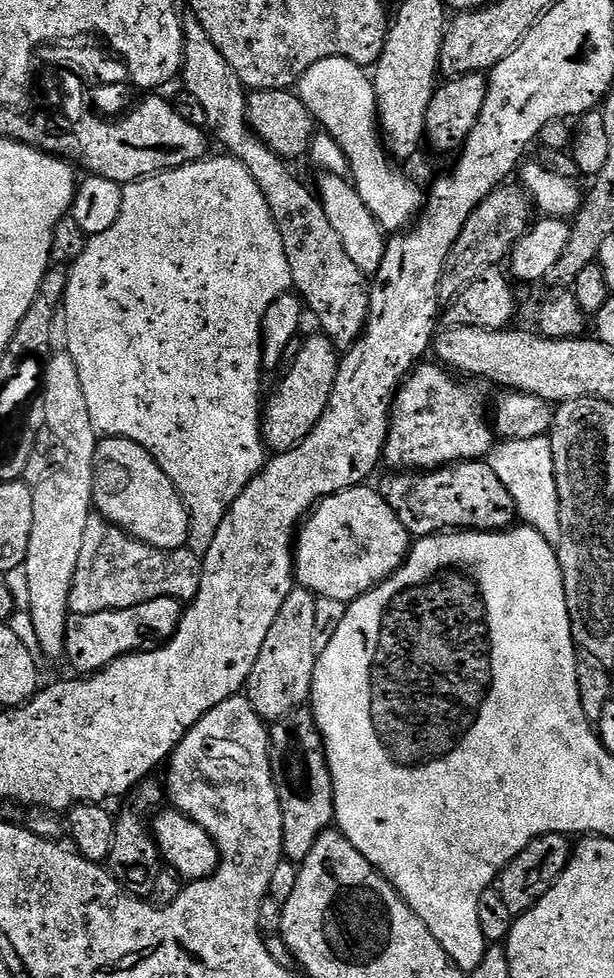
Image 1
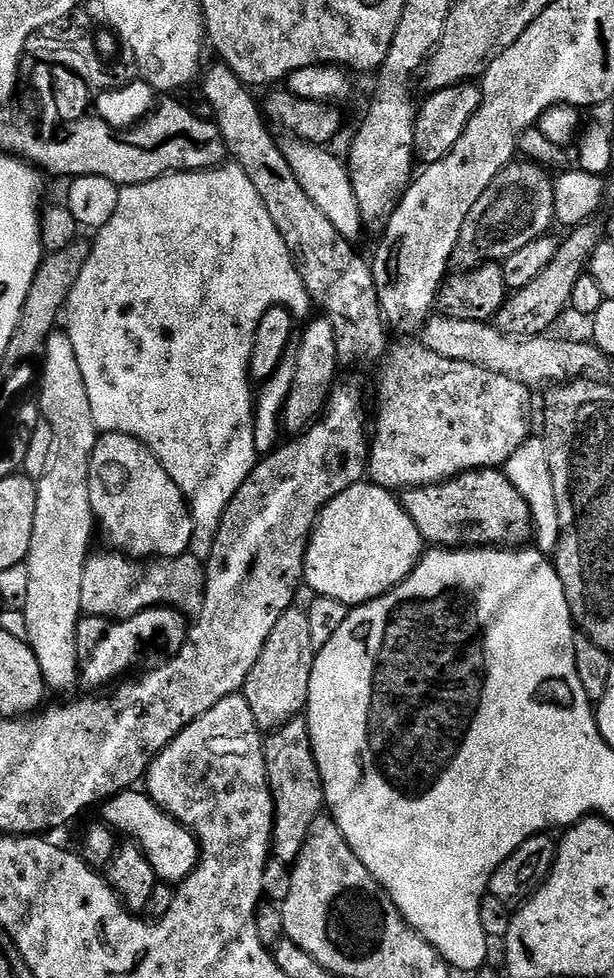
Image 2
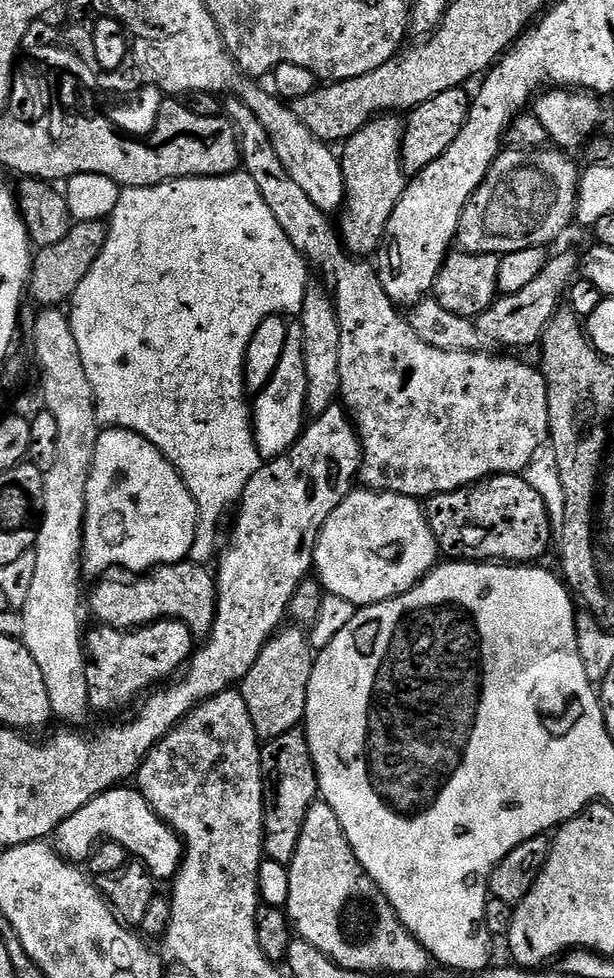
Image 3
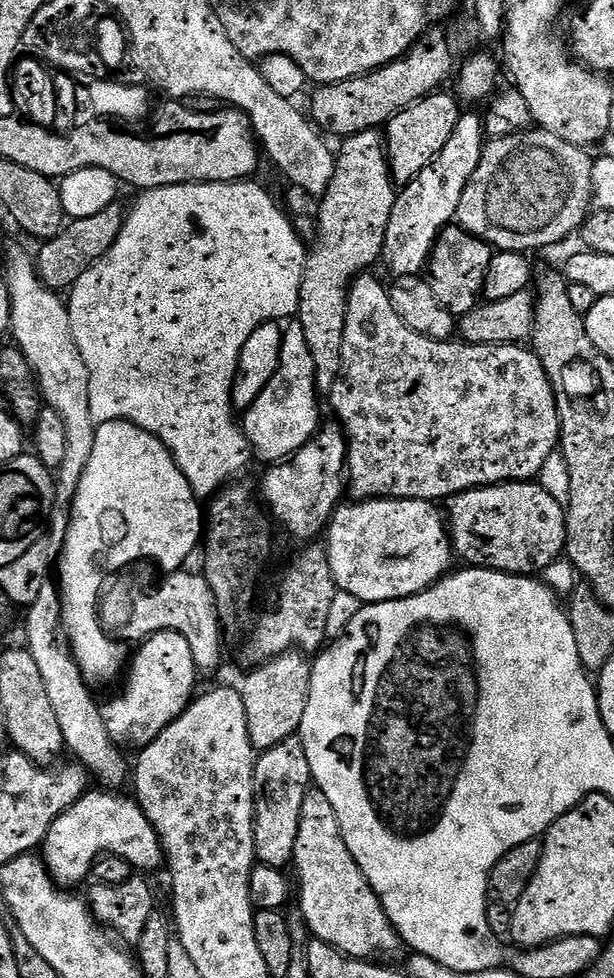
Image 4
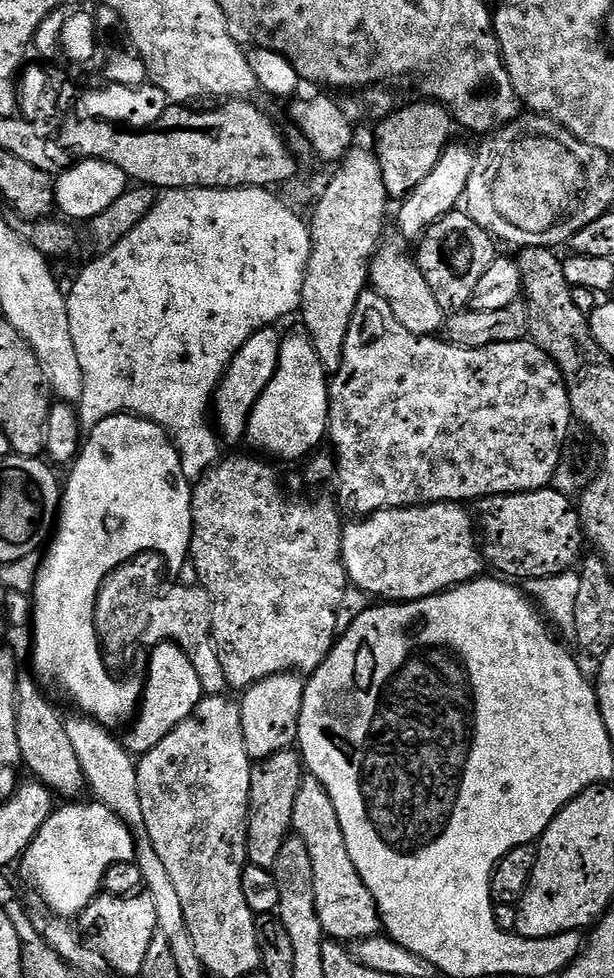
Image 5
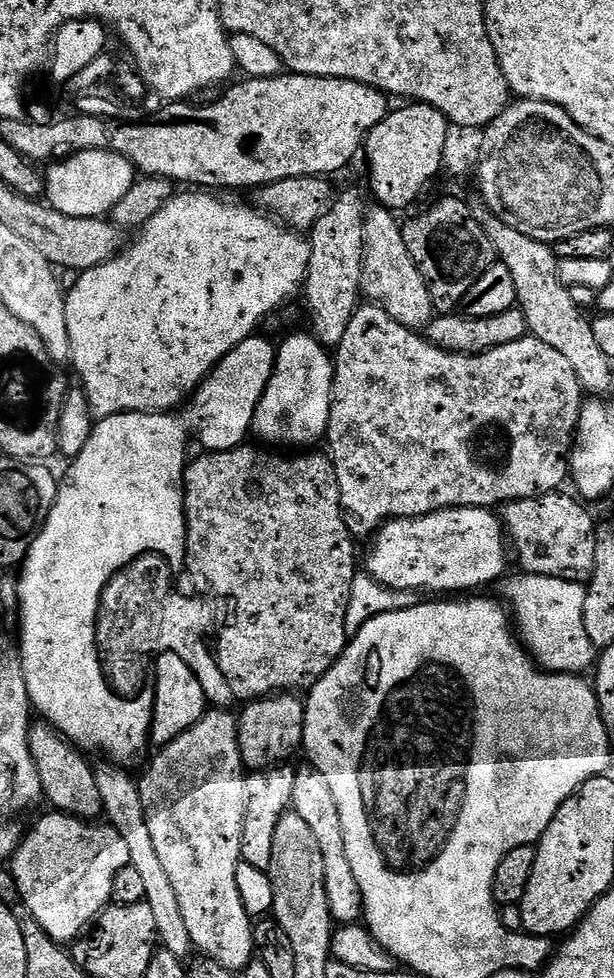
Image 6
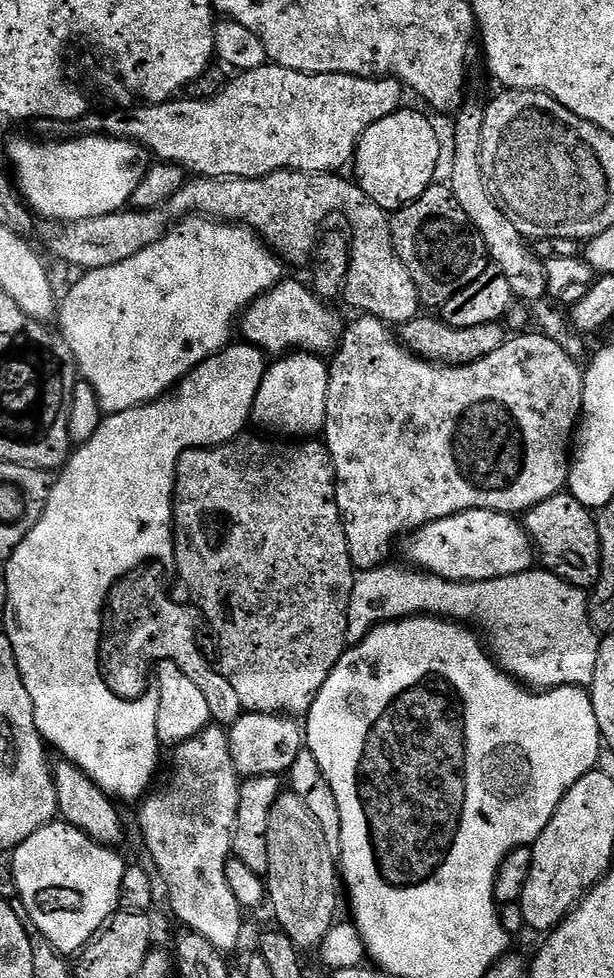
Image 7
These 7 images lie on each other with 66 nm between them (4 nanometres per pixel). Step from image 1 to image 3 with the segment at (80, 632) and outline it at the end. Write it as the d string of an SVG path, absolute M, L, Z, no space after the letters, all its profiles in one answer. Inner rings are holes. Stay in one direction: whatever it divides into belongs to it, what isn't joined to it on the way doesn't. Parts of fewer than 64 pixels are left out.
M155 620L153 624L131 630L96 626L86 636L89 709L93 713L120 712L131 700L139 701L149 690L171 681L191 660L194 651L192 643L192 632L180 620Z

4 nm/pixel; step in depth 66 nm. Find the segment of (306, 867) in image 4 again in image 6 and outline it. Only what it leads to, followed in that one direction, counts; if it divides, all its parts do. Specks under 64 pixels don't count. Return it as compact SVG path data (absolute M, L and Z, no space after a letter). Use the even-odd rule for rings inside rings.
M304 762L304 765L299 765L296 768L296 777L294 778L294 798L290 805L291 811L298 814L298 818L302 818L302 822L306 822L306 826L310 826L310 831L314 833L314 838L318 841L318 847L322 850L322 863L326 866L326 898L328 899L328 905L330 906L330 914L333 921L337 925L342 924L354 924L357 923L364 915L364 903L362 902L362 894L358 890L358 884L354 882L354 870L350 870L350 858L346 858L346 838L342 834L342 814L338 814L338 802L334 802L334 794L330 794L330 786L326 782L326 774L322 774L318 769L312 767L311 763Z

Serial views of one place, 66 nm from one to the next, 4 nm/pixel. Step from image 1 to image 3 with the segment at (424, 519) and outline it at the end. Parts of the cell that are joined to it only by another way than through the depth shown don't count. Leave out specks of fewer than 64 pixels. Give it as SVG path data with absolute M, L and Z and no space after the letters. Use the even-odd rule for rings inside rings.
M513 474L510 476L489 476L488 479L480 481L478 484L471 485L466 488L459 488L453 492L443 492L437 496L427 497L426 503L423 505L424 517L430 522L430 530L436 539L436 545L440 547L441 553L449 561L452 562L503 562L506 564L514 564L517 566L532 566L540 560L548 552L548 547L554 544L554 522L550 518L550 514L546 510L546 504L542 502L538 492L534 490L534 486L530 486L530 482L523 475Z

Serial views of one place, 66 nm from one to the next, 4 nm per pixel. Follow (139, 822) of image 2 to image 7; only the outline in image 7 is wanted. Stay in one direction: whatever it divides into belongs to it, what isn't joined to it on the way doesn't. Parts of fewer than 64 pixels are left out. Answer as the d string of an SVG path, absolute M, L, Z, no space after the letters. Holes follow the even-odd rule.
M53 822L30 834L30 838L11 853L14 882L22 902L26 902L26 910L30 910L32 928L50 940L57 952L79 953L92 937L94 929L101 928L120 908L126 860L116 851L115 847L94 842L94 838L80 828ZM76 896L92 896L92 908L88 904L80 904Z

